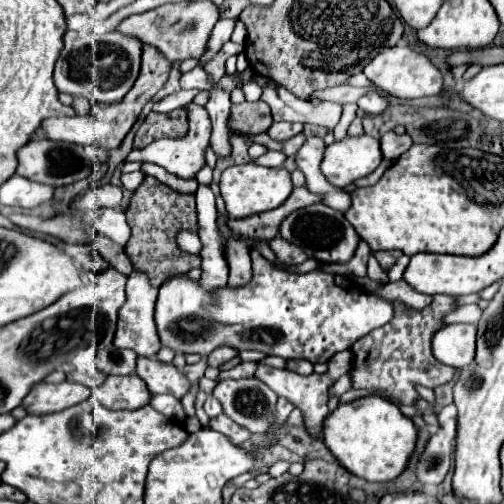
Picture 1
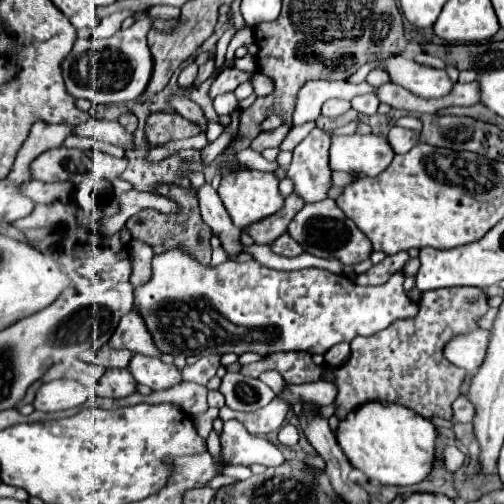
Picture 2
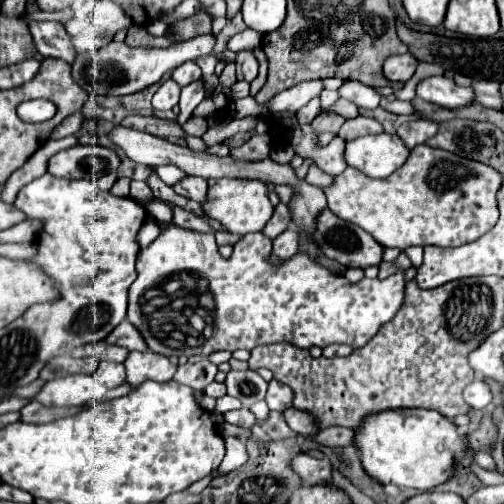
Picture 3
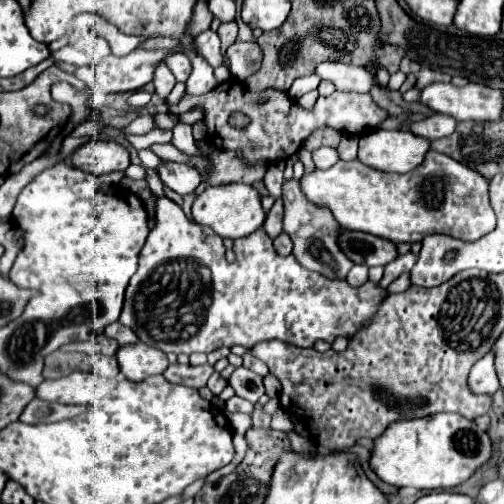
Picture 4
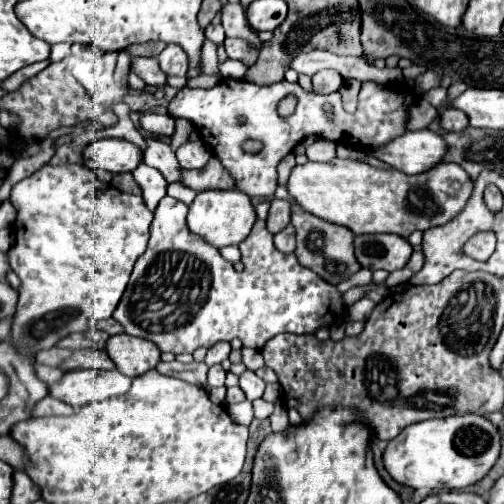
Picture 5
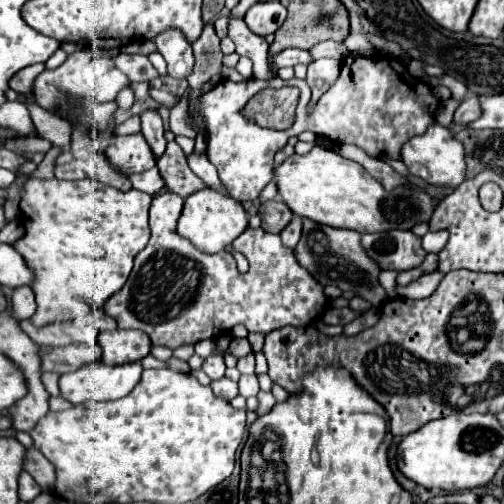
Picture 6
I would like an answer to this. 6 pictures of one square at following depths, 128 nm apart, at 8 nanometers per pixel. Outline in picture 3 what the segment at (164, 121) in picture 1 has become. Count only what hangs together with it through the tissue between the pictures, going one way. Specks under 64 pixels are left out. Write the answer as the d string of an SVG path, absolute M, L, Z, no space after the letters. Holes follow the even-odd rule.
M191 116L190 120L186 120L182 124L182 130L188 132L189 135L201 137L208 129L208 123L206 118Z

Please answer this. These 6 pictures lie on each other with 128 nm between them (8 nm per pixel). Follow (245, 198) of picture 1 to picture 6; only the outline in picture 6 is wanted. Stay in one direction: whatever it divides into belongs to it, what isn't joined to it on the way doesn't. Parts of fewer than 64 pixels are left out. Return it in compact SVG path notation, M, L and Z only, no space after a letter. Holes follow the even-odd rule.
M204 188L192 196L186 198L182 216L178 220L178 234L188 238L192 244L196 244L202 252L220 252L228 244L232 244L246 228L248 228L248 212L244 210L242 202L234 200L228 194L216 192L212 188Z

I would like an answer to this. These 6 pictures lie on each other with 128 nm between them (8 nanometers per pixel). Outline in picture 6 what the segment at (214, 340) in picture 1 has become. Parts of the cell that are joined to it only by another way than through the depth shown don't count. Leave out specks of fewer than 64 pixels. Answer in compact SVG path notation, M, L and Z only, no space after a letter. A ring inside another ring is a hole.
M162 192L152 200L150 206L150 242L148 246L136 256L132 274L124 288L116 292L108 302L104 312L112 316L120 328L126 330L142 330L150 336L152 344L166 346L176 350L184 344L196 344L206 338L218 338L224 332L230 332L236 324L242 324L248 332L266 334L278 330L282 326L306 326L312 320L322 318L326 308L326 294L322 284L296 262L296 256L290 248L280 242L278 234L268 234L262 228L248 227L234 242L234 251L242 253L249 262L246 274L236 270L236 262L228 252L206 254L198 248L192 248L188 240L184 240L176 232L176 224L184 206L184 198L176 196L174 192Z

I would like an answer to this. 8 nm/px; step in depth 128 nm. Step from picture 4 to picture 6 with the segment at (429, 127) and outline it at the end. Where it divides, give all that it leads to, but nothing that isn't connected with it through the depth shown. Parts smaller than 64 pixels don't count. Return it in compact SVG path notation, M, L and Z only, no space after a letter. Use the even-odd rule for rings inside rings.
M468 96L454 112L454 124L460 126L468 126L470 122L474 122L480 116L480 104L476 96Z

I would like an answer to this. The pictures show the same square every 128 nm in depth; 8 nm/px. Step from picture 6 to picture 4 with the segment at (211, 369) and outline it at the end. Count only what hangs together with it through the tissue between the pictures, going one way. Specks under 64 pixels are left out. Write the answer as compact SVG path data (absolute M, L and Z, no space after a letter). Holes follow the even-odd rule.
M214 372L214 374L210 376L210 380L208 380L208 388L210 388L210 392L212 392L214 396L218 396L218 394L226 388L226 384L228 384L228 382L226 382L218 372Z

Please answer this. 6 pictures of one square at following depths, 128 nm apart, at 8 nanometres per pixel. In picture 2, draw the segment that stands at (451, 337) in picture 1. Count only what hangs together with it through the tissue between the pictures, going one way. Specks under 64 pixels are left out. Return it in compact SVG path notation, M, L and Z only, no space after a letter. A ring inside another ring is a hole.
M474 328L468 334L460 334L452 338L444 346L444 358L450 360L452 364L464 368L468 374L476 372L486 356L486 346L488 346L488 332Z

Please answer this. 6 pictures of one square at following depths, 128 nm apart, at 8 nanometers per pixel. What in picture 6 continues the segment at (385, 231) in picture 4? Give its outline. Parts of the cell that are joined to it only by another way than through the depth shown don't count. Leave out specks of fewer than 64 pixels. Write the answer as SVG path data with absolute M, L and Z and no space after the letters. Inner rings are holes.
M314 146L306 156L298 156L298 154L290 156L282 166L276 168L274 180L278 184L282 200L288 204L288 208L294 214L310 218L318 224L356 230L360 234L384 232L384 230L410 230L412 226L416 226L420 222L430 222L432 212L436 210L436 204L442 198L442 196L430 196L422 186L416 186L416 184L398 186L396 190L388 192L388 190L384 190L384 186L378 180L368 176L360 164L338 156L334 150L324 150L318 146Z

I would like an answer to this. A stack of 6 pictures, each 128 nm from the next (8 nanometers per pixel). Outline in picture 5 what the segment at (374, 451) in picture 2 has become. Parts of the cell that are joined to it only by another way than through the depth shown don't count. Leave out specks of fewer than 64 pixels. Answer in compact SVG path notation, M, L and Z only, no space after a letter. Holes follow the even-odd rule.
M448 416L410 424L392 438L382 454L386 472L404 486L458 490L482 480L500 456L498 428L484 416Z

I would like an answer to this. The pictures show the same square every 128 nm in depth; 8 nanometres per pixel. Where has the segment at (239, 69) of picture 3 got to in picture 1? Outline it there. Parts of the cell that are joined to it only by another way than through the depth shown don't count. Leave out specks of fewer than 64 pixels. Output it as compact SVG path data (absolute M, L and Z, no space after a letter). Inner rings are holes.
M282 86L264 88L262 100L272 108L272 116L276 122L278 120L302 122L302 124L314 124L334 130L342 114L342 106L336 102L320 102L320 104L304 102Z

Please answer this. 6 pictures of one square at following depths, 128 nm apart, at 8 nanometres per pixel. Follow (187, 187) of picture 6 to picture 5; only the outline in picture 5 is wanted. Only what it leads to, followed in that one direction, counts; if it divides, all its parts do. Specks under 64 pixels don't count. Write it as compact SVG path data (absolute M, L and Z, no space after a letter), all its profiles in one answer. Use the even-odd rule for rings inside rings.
M178 120L178 122L174 124L174 134L172 134L172 148L176 150L180 144L184 144L184 142L188 140L190 132L192 132L192 122L188 122L188 124L180 124L180 120ZM212 156L212 160L200 168L200 170L184 170L184 182L188 188L202 192L202 190L232 190L236 182L232 182L232 176L228 176L228 170L220 164L218 156Z

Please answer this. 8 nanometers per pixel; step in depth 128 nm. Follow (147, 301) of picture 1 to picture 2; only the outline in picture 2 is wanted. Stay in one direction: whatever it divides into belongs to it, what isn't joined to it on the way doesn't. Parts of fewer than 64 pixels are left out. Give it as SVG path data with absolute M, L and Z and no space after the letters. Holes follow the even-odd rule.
M132 240L130 244L130 256L132 256L132 286L138 288L140 284L144 284L144 280L148 280L148 276L152 276L150 272L150 262L152 262L152 248L144 242ZM132 308L128 314L122 316L122 320L108 344L112 348L126 348L130 352L144 354L144 356L160 356L150 332L148 332L144 320L140 320L140 312L136 312L136 308Z

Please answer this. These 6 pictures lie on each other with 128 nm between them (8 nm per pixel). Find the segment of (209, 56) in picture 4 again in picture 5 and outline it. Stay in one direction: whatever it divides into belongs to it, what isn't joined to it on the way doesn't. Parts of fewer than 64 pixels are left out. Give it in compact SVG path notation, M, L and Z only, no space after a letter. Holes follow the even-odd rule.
M208 24L208 26L204 28L204 34L206 34L207 39L215 43L225 39L225 31L224 28L222 28L222 24ZM226 60L226 62L220 62L218 64L218 70L224 78L234 78L234 80L242 80L244 74L246 74L246 66L242 62L236 62L236 60Z

